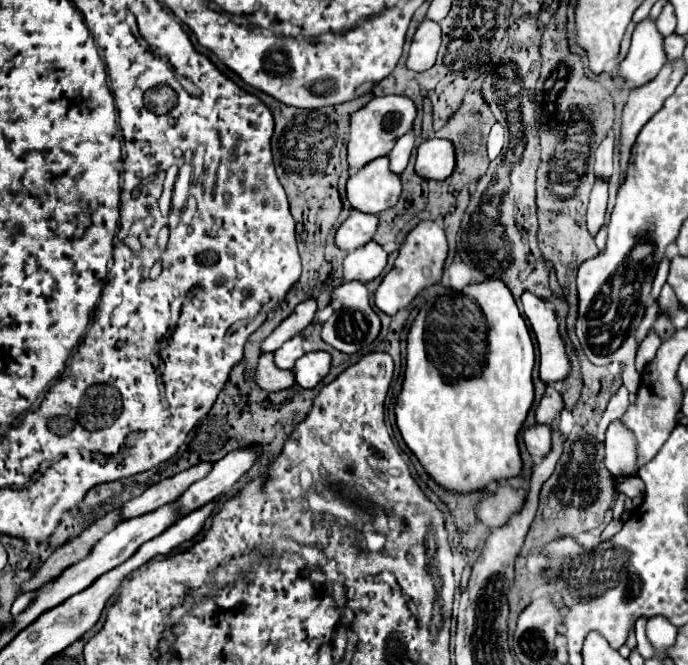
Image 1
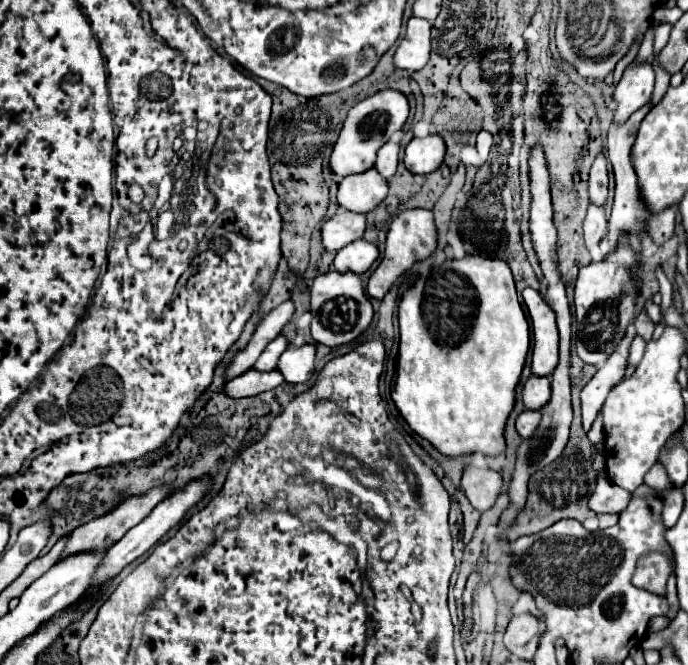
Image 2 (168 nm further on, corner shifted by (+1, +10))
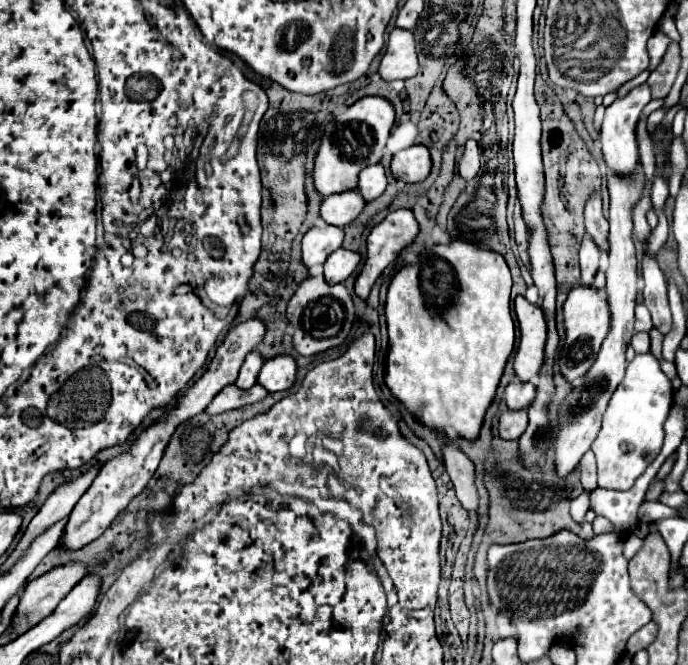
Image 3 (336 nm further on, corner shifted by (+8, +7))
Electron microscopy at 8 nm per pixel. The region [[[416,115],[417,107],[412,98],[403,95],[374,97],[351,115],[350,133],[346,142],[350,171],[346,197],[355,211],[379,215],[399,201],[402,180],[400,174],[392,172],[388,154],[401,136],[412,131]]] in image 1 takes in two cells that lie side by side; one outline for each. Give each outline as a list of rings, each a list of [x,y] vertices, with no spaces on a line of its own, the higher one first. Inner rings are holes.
[[[403,95],[374,97],[366,106],[350,118],[350,133],[347,143],[347,162],[350,175],[380,156],[388,156],[401,136],[412,131],[417,107],[412,98]]]
[[[380,156],[350,175],[346,197],[355,211],[379,215],[395,206],[401,196],[402,180],[392,172],[389,156]]]

